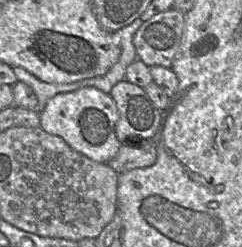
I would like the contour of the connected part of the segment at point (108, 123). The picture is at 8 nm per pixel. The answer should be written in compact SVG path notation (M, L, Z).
M94 87L59 93L50 98L39 113L40 127L49 134L61 137L72 149L98 163L108 163L121 146L116 136L119 113L110 94Z

